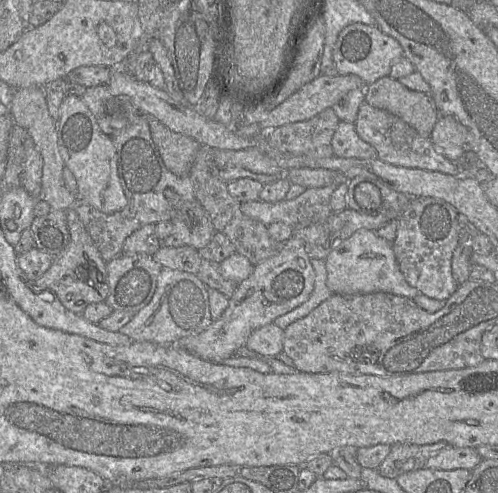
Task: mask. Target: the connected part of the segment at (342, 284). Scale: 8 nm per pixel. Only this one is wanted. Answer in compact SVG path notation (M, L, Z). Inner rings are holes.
M357 230L337 245L326 257L327 287L333 294L353 295L385 292L414 299L419 290L405 280L392 248L392 244L381 238L376 231Z

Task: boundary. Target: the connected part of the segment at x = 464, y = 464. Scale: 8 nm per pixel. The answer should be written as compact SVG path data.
M448 446L432 455L425 463L424 468L435 470L473 470L482 457L475 448Z

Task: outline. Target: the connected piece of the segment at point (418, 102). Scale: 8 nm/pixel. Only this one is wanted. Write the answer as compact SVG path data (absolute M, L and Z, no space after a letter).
M389 76L366 86L365 101L404 120L424 138L429 138L440 114L429 94L414 91Z

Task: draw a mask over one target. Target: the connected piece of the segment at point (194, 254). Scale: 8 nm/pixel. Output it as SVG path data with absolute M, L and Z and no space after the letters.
M162 245L153 257L163 268L185 271L194 275L198 273L202 261L198 250L188 246L167 247Z

